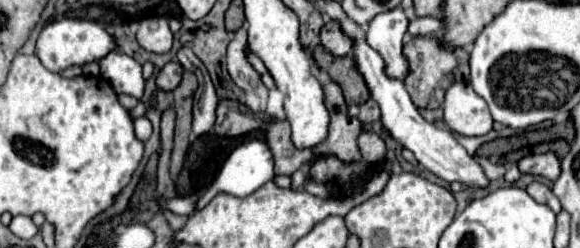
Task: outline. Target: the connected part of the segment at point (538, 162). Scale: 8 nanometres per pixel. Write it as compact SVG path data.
M541 153L541 155L527 155L519 161L521 173L533 173L555 181L561 175L561 161L555 153Z

